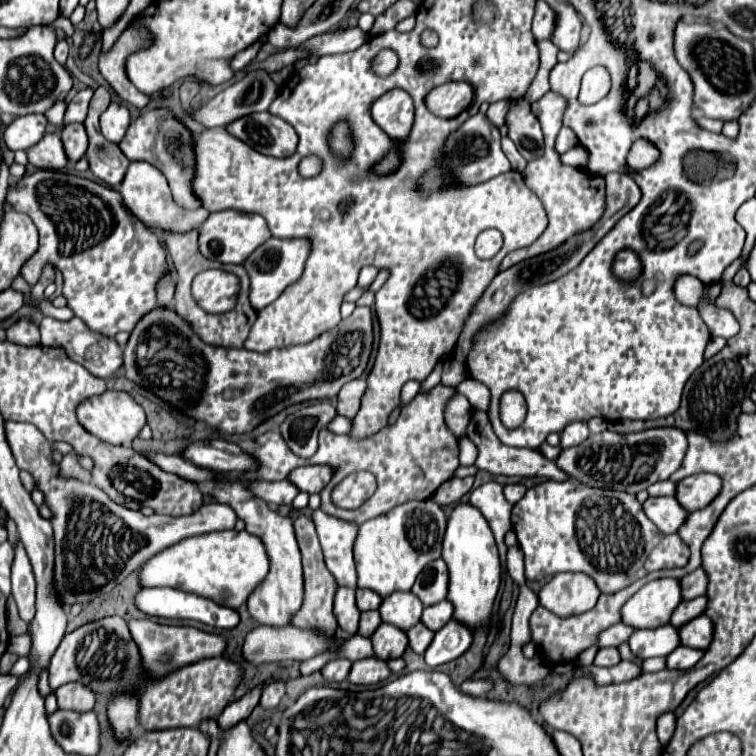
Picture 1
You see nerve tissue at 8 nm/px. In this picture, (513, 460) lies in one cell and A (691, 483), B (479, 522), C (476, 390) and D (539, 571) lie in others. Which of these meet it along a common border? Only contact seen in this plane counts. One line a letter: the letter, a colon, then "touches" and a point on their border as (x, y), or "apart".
A: apart
B: apart
C: touches (480, 410)
D: touches (557, 480)

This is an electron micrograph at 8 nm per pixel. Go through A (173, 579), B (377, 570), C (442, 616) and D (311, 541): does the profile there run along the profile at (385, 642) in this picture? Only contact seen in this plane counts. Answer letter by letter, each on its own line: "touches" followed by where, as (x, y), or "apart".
A: apart
B: apart
C: apart
D: apart

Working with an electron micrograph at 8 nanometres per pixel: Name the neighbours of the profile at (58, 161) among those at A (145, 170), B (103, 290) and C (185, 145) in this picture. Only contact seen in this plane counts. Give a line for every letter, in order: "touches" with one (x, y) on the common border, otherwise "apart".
A: apart
B: touches (51, 169)
C: apart

